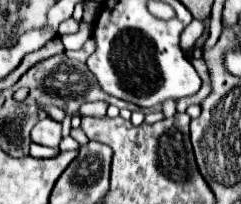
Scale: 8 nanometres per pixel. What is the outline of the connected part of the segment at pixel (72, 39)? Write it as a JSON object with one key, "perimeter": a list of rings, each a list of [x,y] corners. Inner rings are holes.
{"perimeter":[[[80,22],[80,30],[76,34],[66,34],[62,36],[62,44],[66,50],[78,50],[82,48],[82,44],[92,36],[90,24],[88,22]]]}

